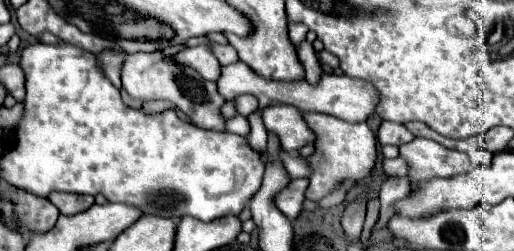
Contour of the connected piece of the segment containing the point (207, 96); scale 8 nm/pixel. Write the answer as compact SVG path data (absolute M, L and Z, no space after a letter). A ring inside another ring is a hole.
M160 52L126 54L124 66L122 66L122 86L126 88L126 92L132 98L142 100L142 102L150 102L150 100L168 100L168 102L172 102L198 128L218 130L218 132L224 130L226 118L220 112L220 108L224 104L224 98L218 94L216 82L204 80L192 68L188 68L188 74L184 74L184 66L180 66L172 60L166 60Z

